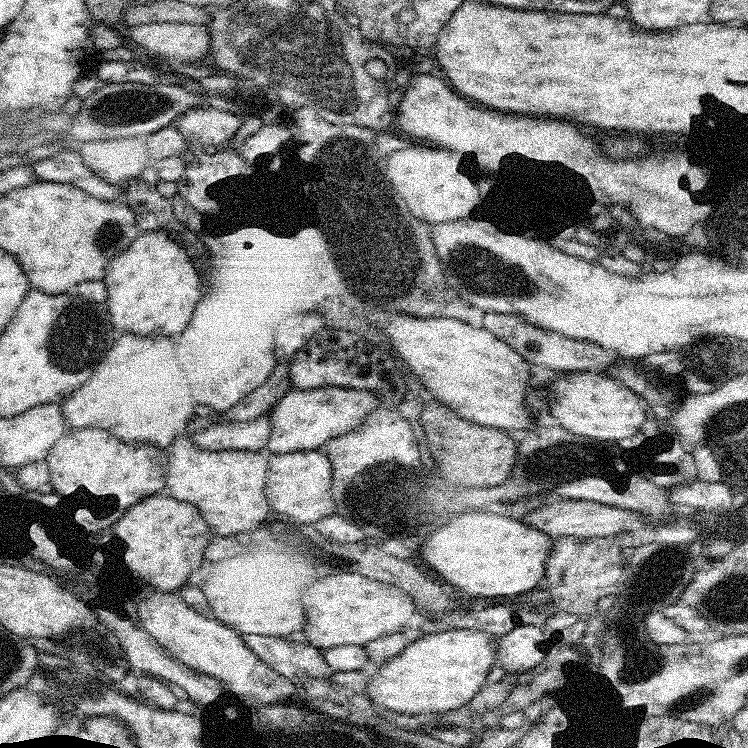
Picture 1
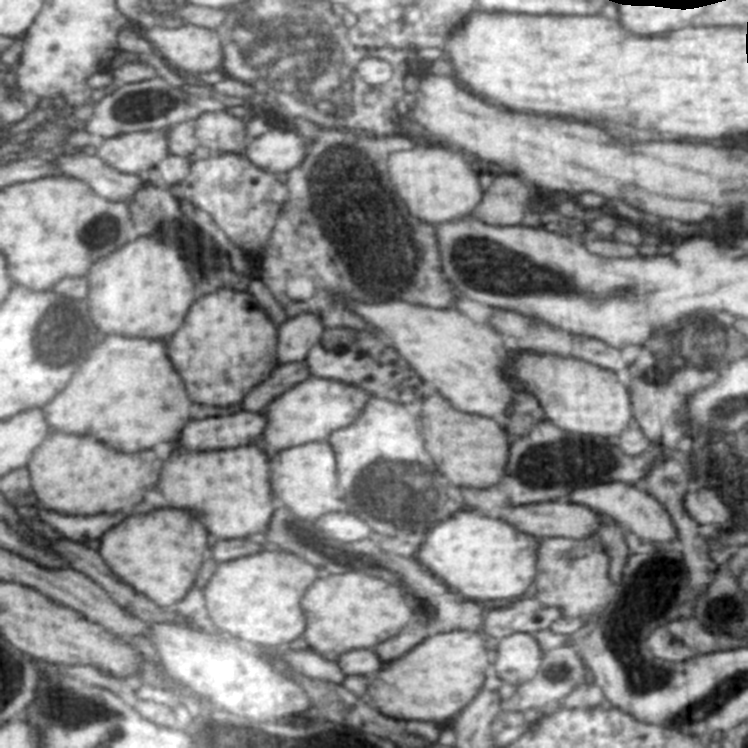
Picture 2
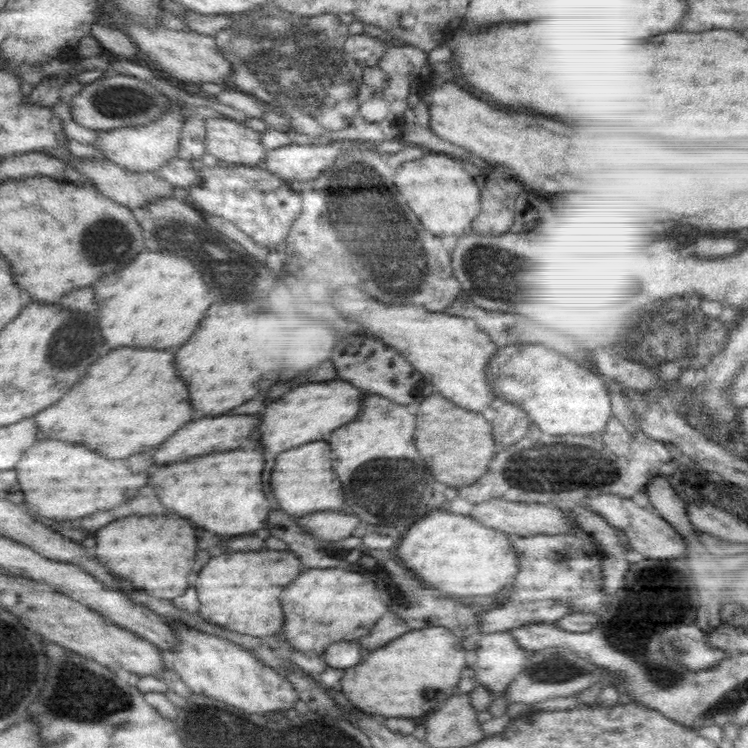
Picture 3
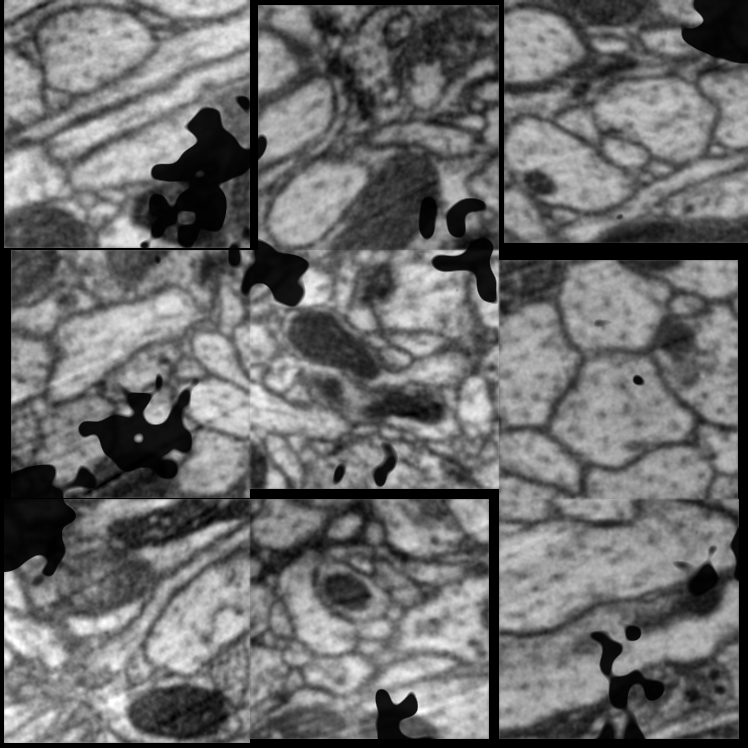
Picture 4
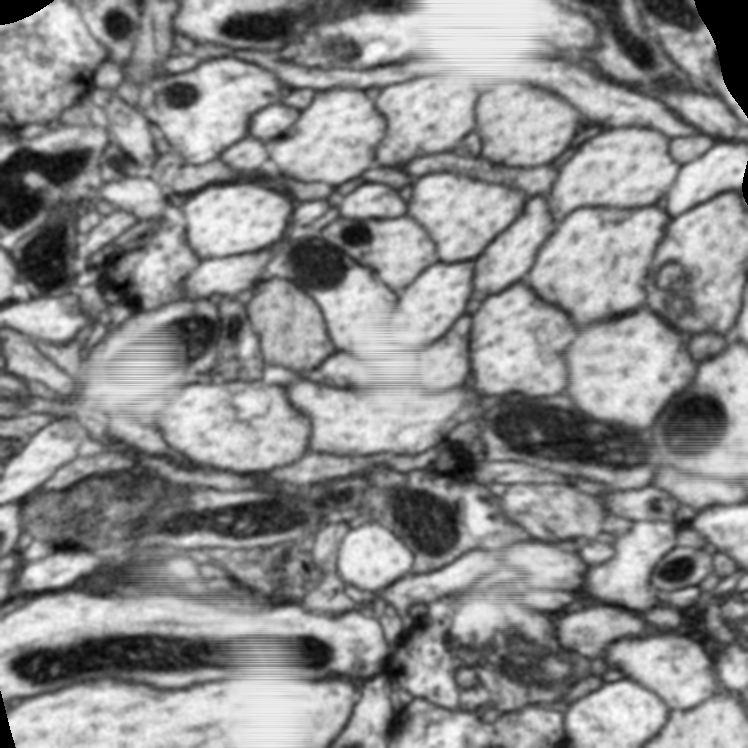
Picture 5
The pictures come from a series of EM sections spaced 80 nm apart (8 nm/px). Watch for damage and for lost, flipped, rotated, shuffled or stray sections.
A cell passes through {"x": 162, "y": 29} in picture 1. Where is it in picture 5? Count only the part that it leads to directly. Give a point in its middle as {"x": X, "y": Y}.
{"x": 588, "y": 632}

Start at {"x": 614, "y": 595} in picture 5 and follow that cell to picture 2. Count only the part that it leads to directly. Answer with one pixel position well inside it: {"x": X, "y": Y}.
{"x": 138, "y": 153}

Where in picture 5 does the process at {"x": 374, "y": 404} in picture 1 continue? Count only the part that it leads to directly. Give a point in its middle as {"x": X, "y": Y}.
{"x": 425, "y": 310}

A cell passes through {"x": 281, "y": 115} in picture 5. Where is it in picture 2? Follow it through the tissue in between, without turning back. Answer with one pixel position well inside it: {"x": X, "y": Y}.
{"x": 361, "y": 662}

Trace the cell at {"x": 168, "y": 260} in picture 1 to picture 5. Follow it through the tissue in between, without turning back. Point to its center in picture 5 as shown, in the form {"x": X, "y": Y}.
{"x": 620, "y": 366}

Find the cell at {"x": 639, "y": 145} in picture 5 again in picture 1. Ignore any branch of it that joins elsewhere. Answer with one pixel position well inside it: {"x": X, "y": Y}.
{"x": 89, "y": 466}

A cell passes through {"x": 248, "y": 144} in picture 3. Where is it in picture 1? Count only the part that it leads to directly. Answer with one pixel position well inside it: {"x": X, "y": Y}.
{"x": 205, "y": 125}

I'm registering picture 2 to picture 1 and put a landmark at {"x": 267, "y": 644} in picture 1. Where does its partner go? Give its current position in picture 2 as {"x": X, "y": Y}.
{"x": 273, "y": 651}

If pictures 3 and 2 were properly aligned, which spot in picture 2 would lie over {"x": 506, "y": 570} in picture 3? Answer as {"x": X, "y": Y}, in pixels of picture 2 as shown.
{"x": 523, "y": 572}

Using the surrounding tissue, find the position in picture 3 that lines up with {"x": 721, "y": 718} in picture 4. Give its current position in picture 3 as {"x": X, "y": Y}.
{"x": 515, "y": 247}

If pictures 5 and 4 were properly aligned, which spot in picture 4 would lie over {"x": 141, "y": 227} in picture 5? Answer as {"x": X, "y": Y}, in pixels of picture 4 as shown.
{"x": 436, "y": 328}

